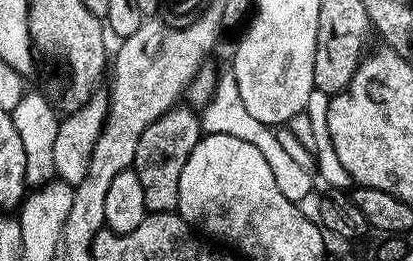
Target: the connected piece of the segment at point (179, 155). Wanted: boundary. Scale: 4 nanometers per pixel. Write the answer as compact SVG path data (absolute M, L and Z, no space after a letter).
M187 105L172 107L161 117L157 117L157 121L153 121L153 125L145 129L145 133L141 133L141 141L137 141L133 170L141 181L148 212L178 212L181 169L185 169L185 161L189 161L191 154L200 146L199 135L203 134L200 116Z

